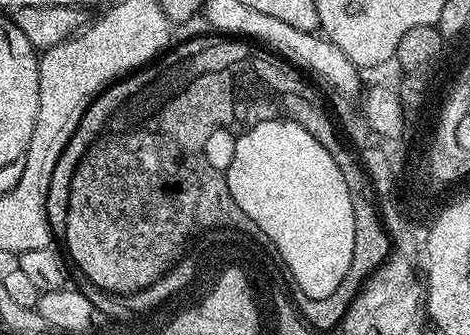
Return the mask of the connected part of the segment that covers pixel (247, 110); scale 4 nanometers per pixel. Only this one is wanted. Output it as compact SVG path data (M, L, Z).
M195 35L170 48L169 55L183 59L179 67L167 67L163 75L159 75L155 65L140 67L101 91L89 109L85 109L73 137L69 137L69 145L65 145L61 157L57 157L57 165L53 165L53 181L49 181L49 193L45 197L47 223L52 236L57 237L61 269L75 269L77 273L69 277L81 277L81 285L90 294L131 295L153 285L191 250L183 241L187 233L203 227L231 229L239 239L247 239L255 247L263 241L273 243L271 265L282 280L282 288L289 293L293 309L301 309L303 315L303 301L323 303L331 299L331 295L343 287L343 279L339 279L327 295L310 295L303 283L299 283L295 271L291 271L287 255L279 251L279 243L275 243L275 239L243 211L243 203L235 199L235 191L231 191L231 167L235 167L239 143L243 143L255 127L263 127L263 123L291 123L291 127L299 127L303 135L311 135L311 139L327 151L327 159L335 163L335 171L339 171L339 179L343 179L343 187L347 187L347 175L343 175L333 148L327 147L315 131L307 131L289 109L289 100L303 99L303 103L311 103L315 111L324 111L324 100L306 83L304 72L262 46L247 41L223 41L211 47L212 36L207 35Z

